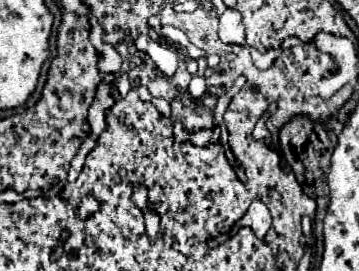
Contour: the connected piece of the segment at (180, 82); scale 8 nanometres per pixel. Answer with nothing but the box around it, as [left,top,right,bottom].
[170,61,193,92]

